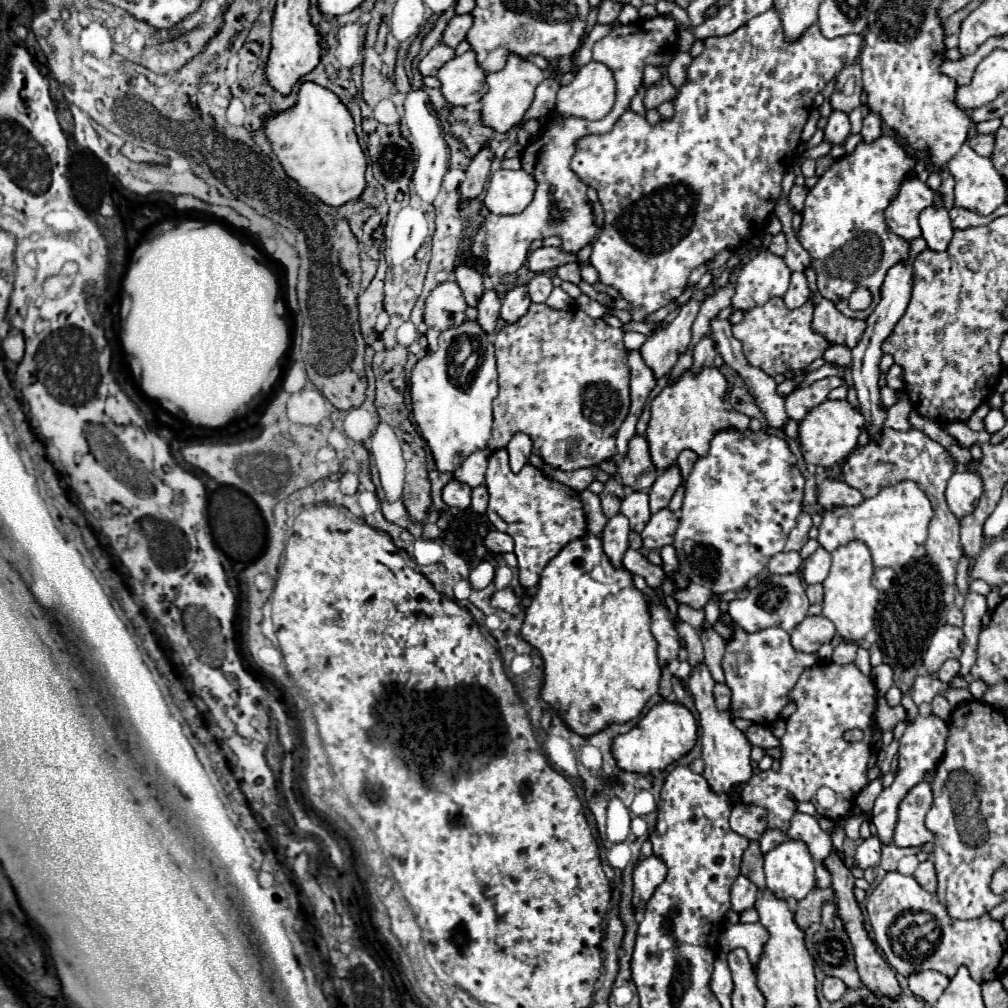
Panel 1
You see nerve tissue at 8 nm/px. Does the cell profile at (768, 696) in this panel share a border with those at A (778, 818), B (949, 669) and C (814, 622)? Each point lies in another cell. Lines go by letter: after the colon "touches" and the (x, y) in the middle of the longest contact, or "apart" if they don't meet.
A: touches (799, 677)
B: apart
C: touches (797, 649)

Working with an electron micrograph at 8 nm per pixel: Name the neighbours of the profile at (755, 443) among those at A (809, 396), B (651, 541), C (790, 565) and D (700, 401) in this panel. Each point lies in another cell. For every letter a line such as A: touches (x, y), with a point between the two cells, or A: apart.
A: apart
B: touches (676, 529)
C: touches (772, 557)
D: touches (717, 433)

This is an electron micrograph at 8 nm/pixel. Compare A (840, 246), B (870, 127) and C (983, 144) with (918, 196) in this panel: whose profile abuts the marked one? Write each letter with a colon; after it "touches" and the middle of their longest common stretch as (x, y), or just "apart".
A: touches (885, 209)
B: apart
C: apart

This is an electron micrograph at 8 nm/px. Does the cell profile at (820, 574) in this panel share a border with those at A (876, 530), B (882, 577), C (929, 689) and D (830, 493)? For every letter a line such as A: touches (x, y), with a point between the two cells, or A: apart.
A: touches (825, 549)
B: apart
C: apart
D: apart

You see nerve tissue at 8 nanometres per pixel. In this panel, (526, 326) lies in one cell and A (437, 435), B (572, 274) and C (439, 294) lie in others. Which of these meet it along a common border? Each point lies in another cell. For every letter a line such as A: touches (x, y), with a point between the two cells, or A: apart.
A: touches (497, 390)
B: apart
C: apart

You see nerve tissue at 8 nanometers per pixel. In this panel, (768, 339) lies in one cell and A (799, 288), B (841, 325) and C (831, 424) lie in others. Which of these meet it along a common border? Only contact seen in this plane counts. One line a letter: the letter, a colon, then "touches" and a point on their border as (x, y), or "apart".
A: touches (794, 308)
B: touches (814, 330)
C: apart

